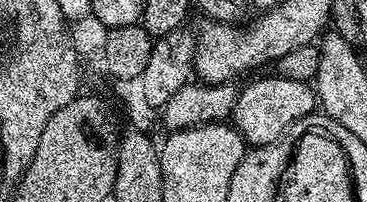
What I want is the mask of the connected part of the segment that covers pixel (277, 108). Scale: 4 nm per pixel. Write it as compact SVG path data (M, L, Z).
M278 75L259 77L238 90L233 112L233 124L247 142L248 146L268 145L285 133L295 121L310 117L316 112L317 98L315 90L306 81L285 79Z

